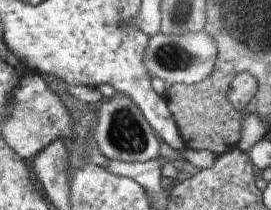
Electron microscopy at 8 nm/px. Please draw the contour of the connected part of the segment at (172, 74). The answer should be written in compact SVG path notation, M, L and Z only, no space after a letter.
M187 31L183 34L163 34L158 32L150 36L150 45L144 52L144 65L150 77L162 79L166 85L175 83L199 84L213 70L217 60L217 43L207 31Z

